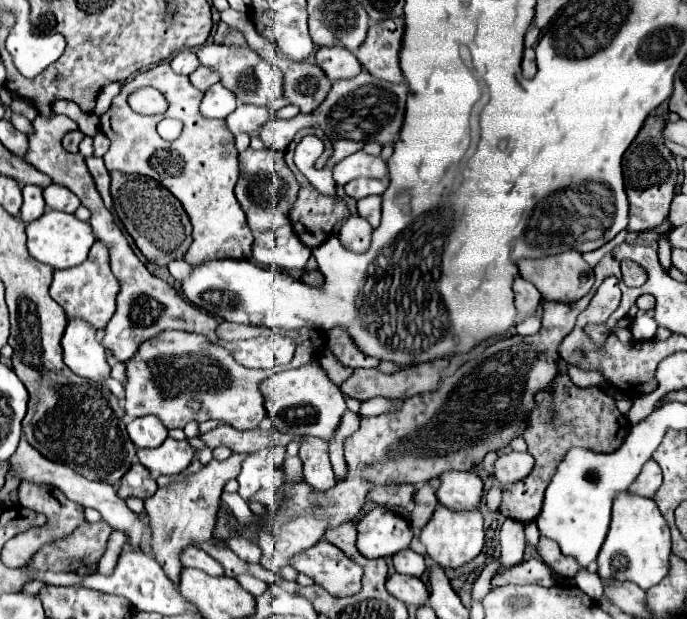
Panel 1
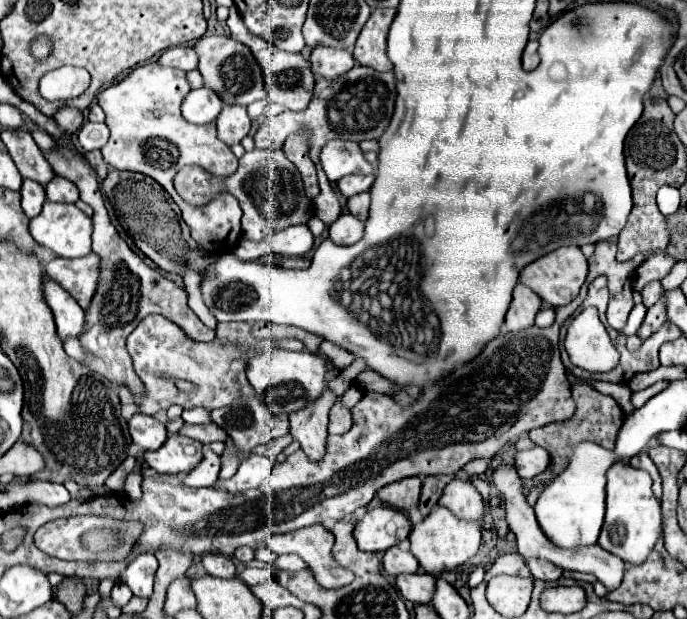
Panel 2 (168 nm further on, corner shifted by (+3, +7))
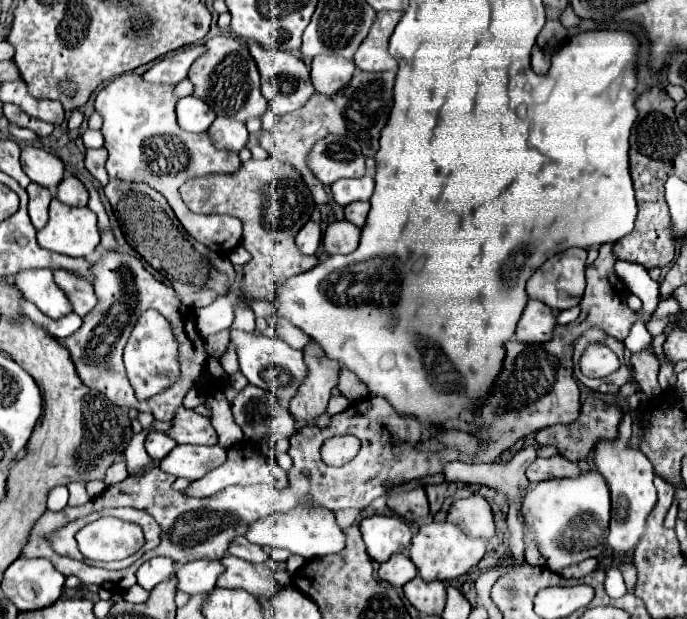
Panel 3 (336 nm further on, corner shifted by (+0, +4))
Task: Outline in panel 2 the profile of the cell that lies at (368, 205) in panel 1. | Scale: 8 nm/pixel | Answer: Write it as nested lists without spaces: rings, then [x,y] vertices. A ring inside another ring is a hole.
[[[365,191],[365,193],[359,193],[359,195],[353,195],[349,201],[347,201],[347,207],[349,211],[359,217],[361,221],[367,221],[369,217],[369,203],[371,203],[371,195]]]

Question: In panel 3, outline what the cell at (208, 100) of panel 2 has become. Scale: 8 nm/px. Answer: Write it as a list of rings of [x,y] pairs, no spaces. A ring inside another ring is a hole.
[[[186,96],[176,102],[176,118],[178,118],[180,128],[184,128],[186,132],[198,134],[210,128],[216,114],[208,108],[208,104],[204,104],[204,100]]]

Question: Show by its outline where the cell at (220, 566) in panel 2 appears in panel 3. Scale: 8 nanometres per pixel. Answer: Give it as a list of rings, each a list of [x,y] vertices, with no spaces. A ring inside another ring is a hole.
[[[224,556],[222,564],[226,566],[226,570],[216,582],[218,588],[240,588],[250,592],[258,600],[272,600],[272,596],[276,596],[278,586],[272,572],[260,574],[252,562],[240,560],[236,556]]]

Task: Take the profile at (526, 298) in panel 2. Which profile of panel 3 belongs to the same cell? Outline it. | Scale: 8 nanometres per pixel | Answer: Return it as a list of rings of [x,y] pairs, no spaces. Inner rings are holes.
[[[528,300],[514,338],[526,344],[542,344],[552,338],[554,326],[556,326],[556,316],[546,304],[538,300]]]

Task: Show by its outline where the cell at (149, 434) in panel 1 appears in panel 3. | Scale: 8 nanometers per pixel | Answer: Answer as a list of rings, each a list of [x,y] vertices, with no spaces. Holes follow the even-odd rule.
[[[150,432],[146,438],[146,450],[154,462],[160,462],[164,456],[168,456],[178,444],[166,436],[166,432]]]

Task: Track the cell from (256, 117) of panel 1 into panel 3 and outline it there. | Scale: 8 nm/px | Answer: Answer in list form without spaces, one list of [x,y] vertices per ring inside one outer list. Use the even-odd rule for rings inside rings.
[[[218,116],[212,122],[212,128],[208,128],[208,136],[212,138],[214,146],[220,150],[230,150],[230,152],[240,152],[246,142],[248,142],[248,130],[242,122]]]

